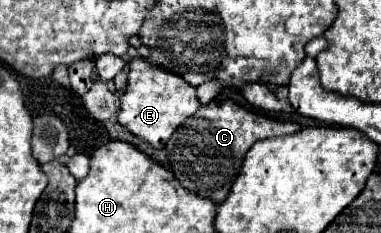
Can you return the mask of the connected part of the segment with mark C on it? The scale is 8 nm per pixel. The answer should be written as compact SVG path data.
M223 96L214 98L209 106L210 118L193 118L193 116L187 118L183 126L179 126L173 132L165 150L167 150L169 168L175 174L175 178L181 182L181 186L191 190L193 194L199 194L201 198L209 198L219 204L227 198L231 184L235 182L241 170L245 154L255 142L273 136L295 134L299 126L259 116Z

